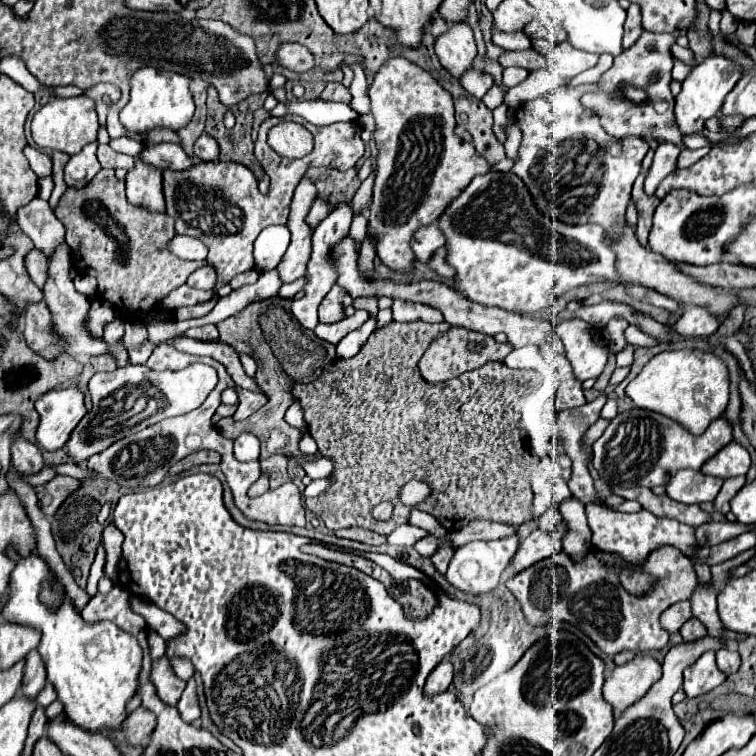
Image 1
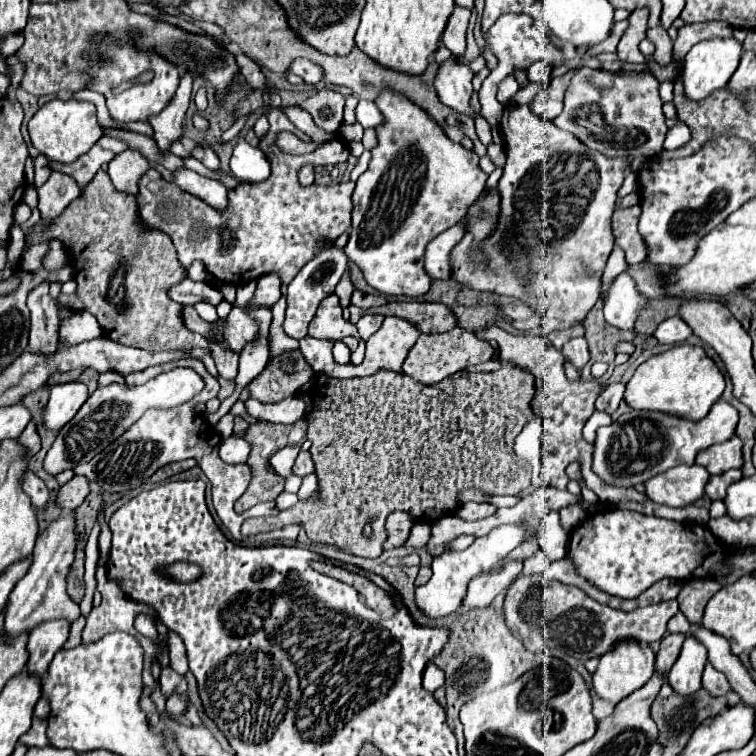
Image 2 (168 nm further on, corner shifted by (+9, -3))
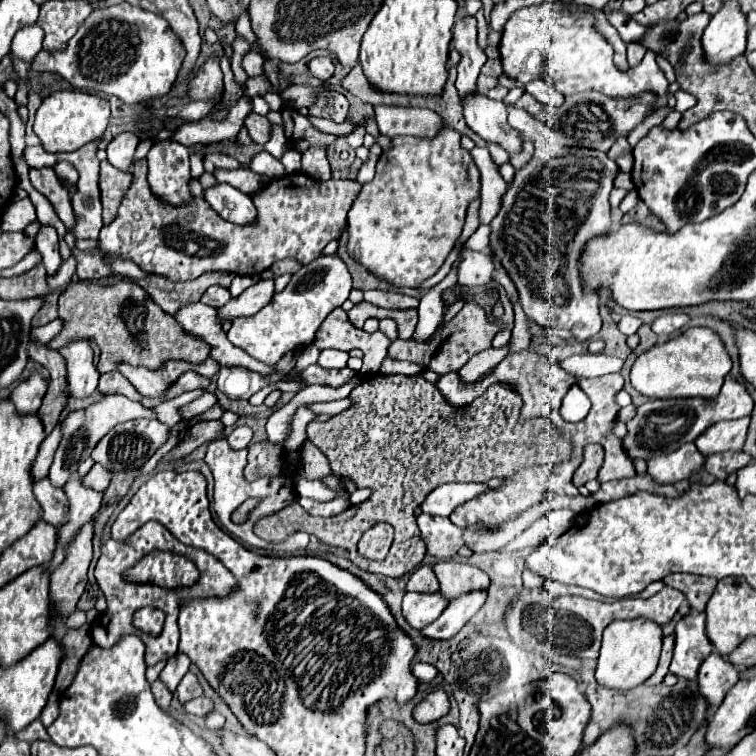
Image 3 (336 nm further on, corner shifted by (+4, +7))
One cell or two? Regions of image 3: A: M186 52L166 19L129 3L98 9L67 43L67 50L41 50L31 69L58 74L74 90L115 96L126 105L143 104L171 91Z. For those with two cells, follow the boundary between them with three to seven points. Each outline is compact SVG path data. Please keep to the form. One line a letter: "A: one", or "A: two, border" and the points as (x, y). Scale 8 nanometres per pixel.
A: one

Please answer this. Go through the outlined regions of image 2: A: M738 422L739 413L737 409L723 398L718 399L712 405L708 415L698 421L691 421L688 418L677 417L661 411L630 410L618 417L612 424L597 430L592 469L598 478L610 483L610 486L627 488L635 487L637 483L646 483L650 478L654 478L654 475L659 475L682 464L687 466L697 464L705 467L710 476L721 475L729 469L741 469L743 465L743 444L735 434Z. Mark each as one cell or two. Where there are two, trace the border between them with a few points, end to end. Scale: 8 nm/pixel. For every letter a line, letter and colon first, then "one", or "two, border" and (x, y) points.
A: two, border (735, 434), (724, 441), (716, 442), (701, 450), (694, 458), (695, 463)

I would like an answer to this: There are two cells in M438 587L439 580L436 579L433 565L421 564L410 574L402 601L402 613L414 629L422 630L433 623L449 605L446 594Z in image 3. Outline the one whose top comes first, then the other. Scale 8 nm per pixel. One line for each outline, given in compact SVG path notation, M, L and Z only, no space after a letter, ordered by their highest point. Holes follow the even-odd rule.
M421 564L410 574L406 583L406 592L434 592L438 587L439 580L436 579L433 565Z
M442 590L434 592L406 592L402 601L404 619L414 629L422 630L433 623L449 605L446 594Z

